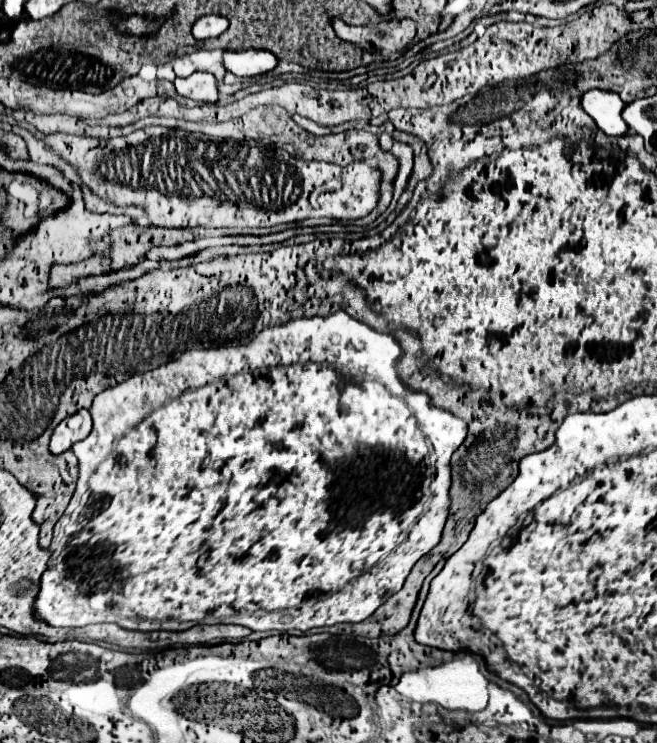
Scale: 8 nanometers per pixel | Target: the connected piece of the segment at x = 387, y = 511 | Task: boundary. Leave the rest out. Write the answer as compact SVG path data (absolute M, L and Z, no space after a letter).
M337 311L327 319L303 317L289 321L281 327L265 329L249 345L185 351L179 359L171 363L165 363L143 375L133 375L127 381L99 393L89 409L93 415L93 431L83 441L73 445L73 451L79 459L79 481L75 495L81 497L85 491L87 493L81 497L79 507L71 513L69 523L63 529L61 545L51 547L53 555L49 559L49 569L41 577L41 589L35 601L35 615L53 627L83 627L87 623L119 623L125 629L139 629L139 631L183 631L189 629L191 625L229 623L249 627L253 631L269 631L269 629L307 631L311 627L335 625L345 621L357 623L367 619L383 601L387 601L389 595L393 595L403 587L405 577L411 571L409 565L413 567L441 539L441 531L449 509L449 485L451 485L449 459L451 453L463 443L467 435L465 421L457 419L455 415L439 407L433 407L425 393L413 393L399 381L393 367L399 355L401 355L401 347L393 339L393 335L379 333L369 325L353 319L345 311Z

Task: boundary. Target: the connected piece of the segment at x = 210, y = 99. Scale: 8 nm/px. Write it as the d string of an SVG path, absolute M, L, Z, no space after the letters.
M195 71L187 79L175 79L175 89L181 97L189 97L199 103L217 103L219 101L217 79L211 73Z

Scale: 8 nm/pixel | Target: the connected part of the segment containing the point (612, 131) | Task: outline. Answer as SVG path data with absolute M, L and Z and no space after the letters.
M589 89L581 97L583 111L597 123L605 135L625 135L629 127L621 119L623 101L619 95L603 89Z

